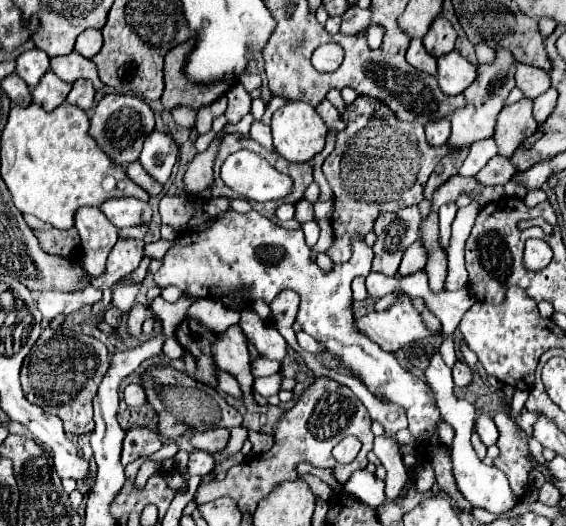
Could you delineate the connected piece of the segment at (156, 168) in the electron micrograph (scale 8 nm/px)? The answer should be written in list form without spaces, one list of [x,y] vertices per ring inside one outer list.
[[[154,131],[146,137],[144,149],[140,153],[140,163],[152,179],[164,185],[172,173],[176,159],[178,159],[178,147],[168,135]]]

